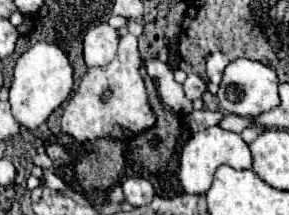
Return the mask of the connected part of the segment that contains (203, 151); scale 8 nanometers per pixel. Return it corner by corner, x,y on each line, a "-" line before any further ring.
208,127
200,133
196,133
182,149
180,153
180,185
184,187
186,193
206,193
210,189
214,171
218,165
230,165
234,169
250,169
252,167
252,155
248,145
242,141
238,133
226,131
222,127

